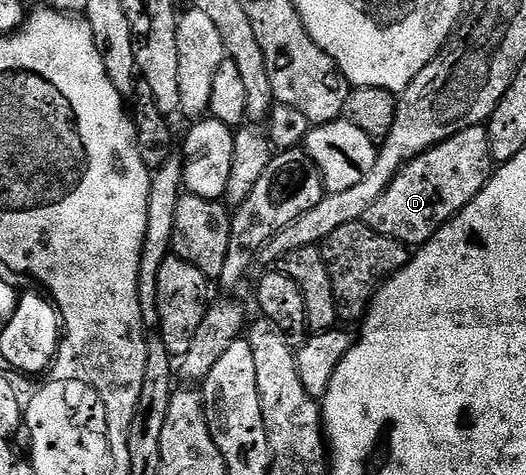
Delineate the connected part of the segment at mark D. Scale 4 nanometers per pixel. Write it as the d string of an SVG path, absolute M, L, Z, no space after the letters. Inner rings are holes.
M486 127L464 129L464 133L448 137L448 141L428 149L402 166L388 189L380 193L376 205L368 209L364 222L376 233L417 249L486 188L491 174L492 160Z

